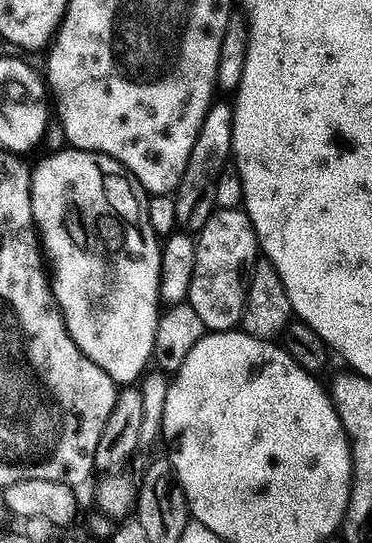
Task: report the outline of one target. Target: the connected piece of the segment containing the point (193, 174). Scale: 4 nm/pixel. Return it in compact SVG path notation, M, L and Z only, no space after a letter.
M215 101L210 111L204 116L201 132L196 136L196 144L192 144L192 152L188 156L188 168L184 168L184 176L173 195L176 204L177 229L190 236L197 235L204 228L210 215L216 209L214 197L218 194L218 177L222 169L228 166L232 158L234 143L234 108L229 101Z

